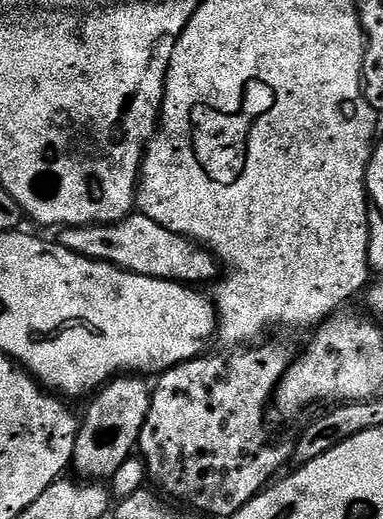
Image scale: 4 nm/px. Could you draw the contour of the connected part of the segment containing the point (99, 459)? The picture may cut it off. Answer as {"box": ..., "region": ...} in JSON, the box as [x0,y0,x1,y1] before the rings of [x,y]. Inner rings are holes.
{"box":[71,375,151,479],"region":[[[120,375],[108,381],[86,402],[87,410],[83,417],[81,413],[79,434],[71,456],[71,465],[80,478],[110,479],[117,467],[136,452],[151,406],[151,389],[143,381],[146,380],[139,375]]]}

